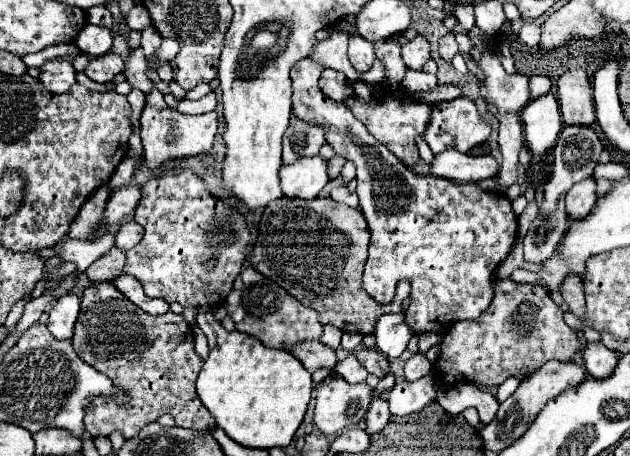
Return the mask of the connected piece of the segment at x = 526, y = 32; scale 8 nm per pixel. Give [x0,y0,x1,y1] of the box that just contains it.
[518,22,541,47]

